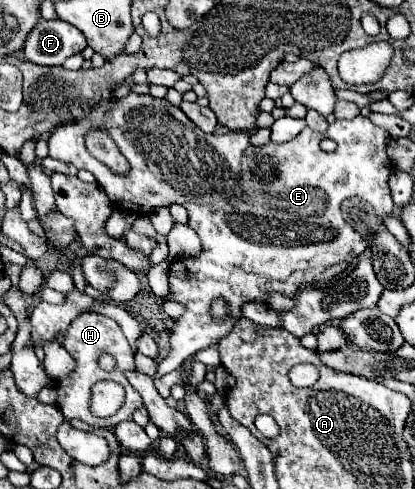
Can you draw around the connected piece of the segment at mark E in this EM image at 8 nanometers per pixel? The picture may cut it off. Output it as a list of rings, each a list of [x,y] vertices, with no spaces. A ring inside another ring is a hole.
[[[130,92],[126,98],[110,98],[110,102],[96,104],[94,108],[90,108],[90,114],[86,114],[86,118],[58,126],[48,138],[48,156],[92,172],[114,206],[142,216],[154,208],[182,204],[190,214],[190,226],[198,232],[202,240],[200,256],[192,260],[176,260],[170,266],[170,300],[182,302],[186,306],[186,312],[176,320],[170,336],[170,354],[158,364],[152,380],[158,380],[164,374],[176,370],[192,354],[216,344],[222,336],[226,336],[238,316],[242,316],[240,306],[242,302],[246,302],[242,300],[242,296],[246,298],[248,294],[250,300],[264,302],[266,290],[270,288],[292,298],[298,288],[328,282],[336,274],[344,272],[348,264],[356,262],[356,258],[368,248],[368,238],[348,226],[348,222],[342,218],[342,200],[352,196],[366,200],[380,220],[394,212],[388,188],[392,162],[386,154],[390,132],[374,126],[370,118],[356,116],[352,120],[336,120],[324,134],[304,128],[294,140],[284,144],[276,144],[270,140],[264,146],[254,146],[250,142],[250,136],[254,132],[256,128],[248,132],[228,132],[224,136],[204,134],[200,128],[194,126],[190,118],[186,118],[186,114],[178,106],[172,106],[166,98],[154,98],[150,94],[140,96]],[[92,130],[102,130],[110,134],[120,152],[126,156],[126,160],[130,162],[130,174],[126,178],[110,172],[102,162],[90,156],[84,138]],[[322,138],[334,140],[338,148],[332,154],[324,154],[320,150]],[[214,298],[224,298],[228,302],[228,318],[212,318],[210,304]]]

